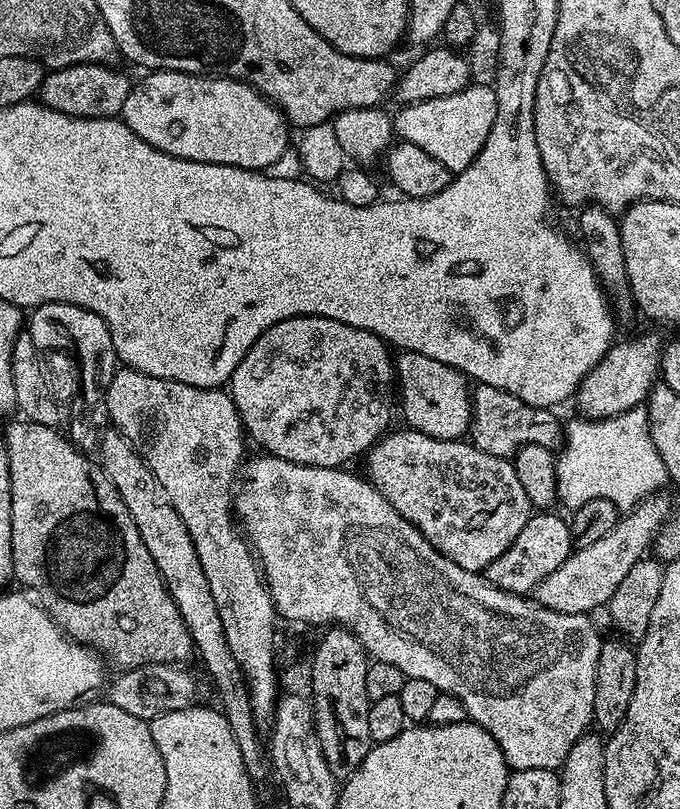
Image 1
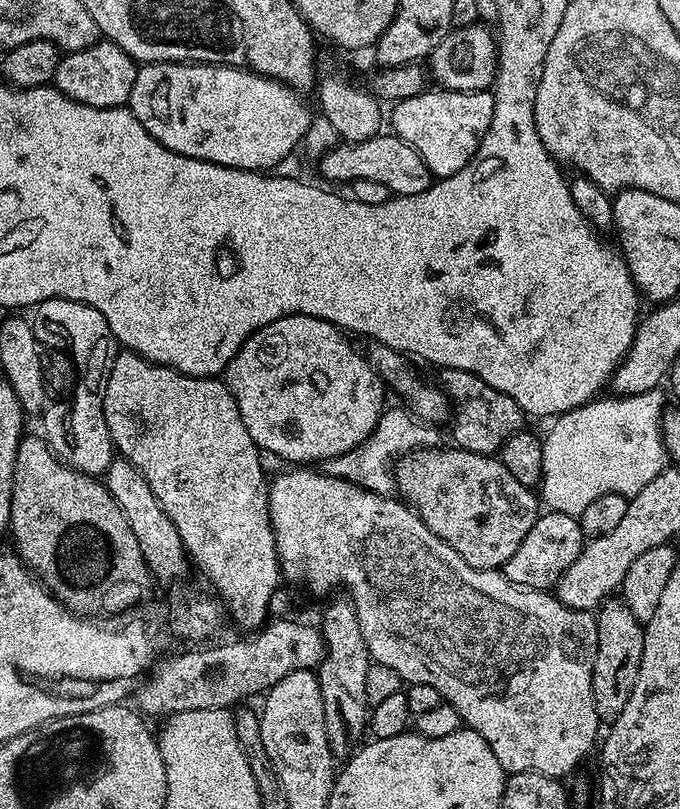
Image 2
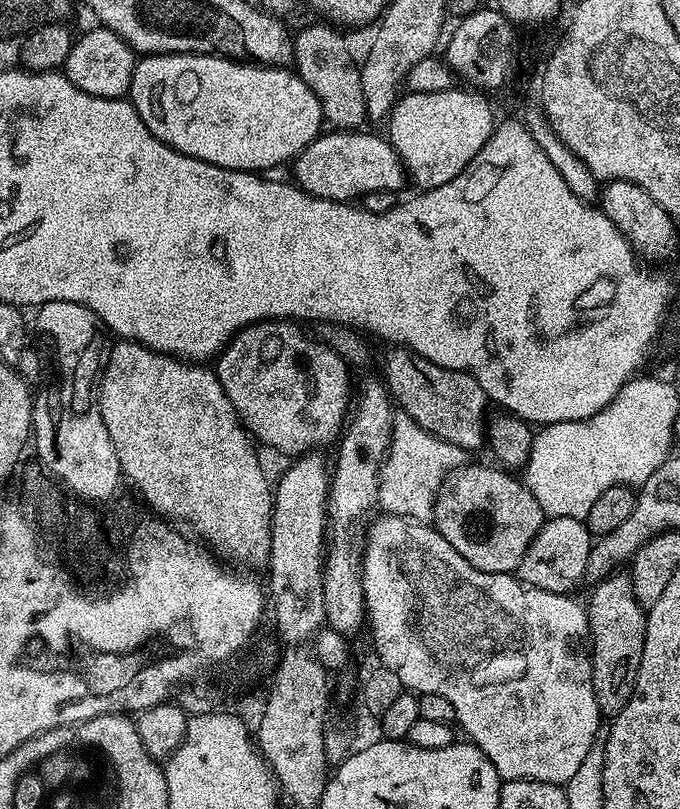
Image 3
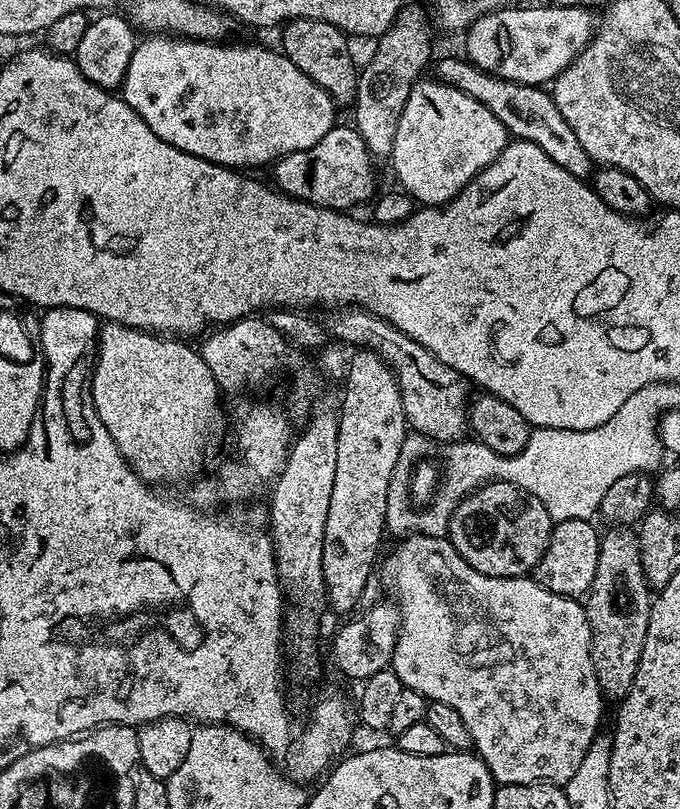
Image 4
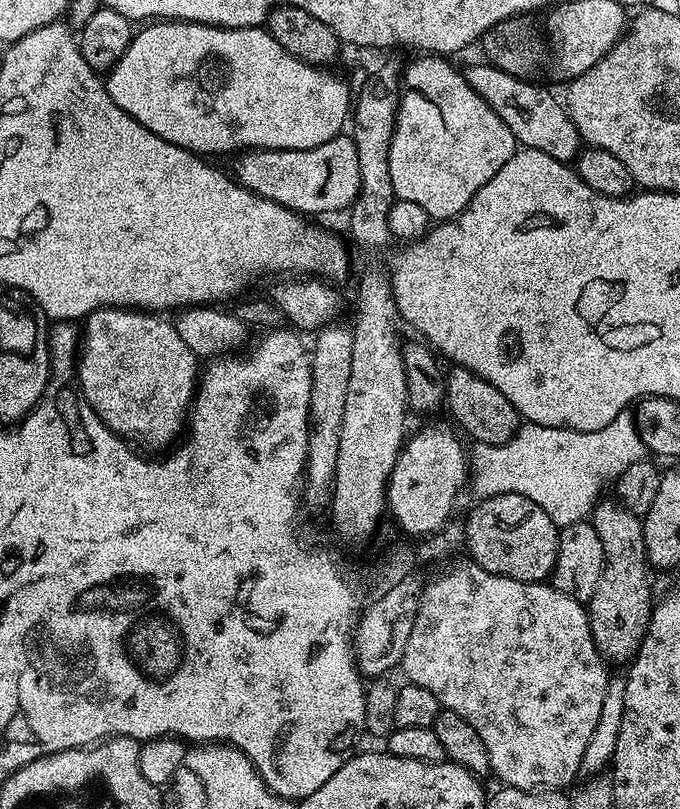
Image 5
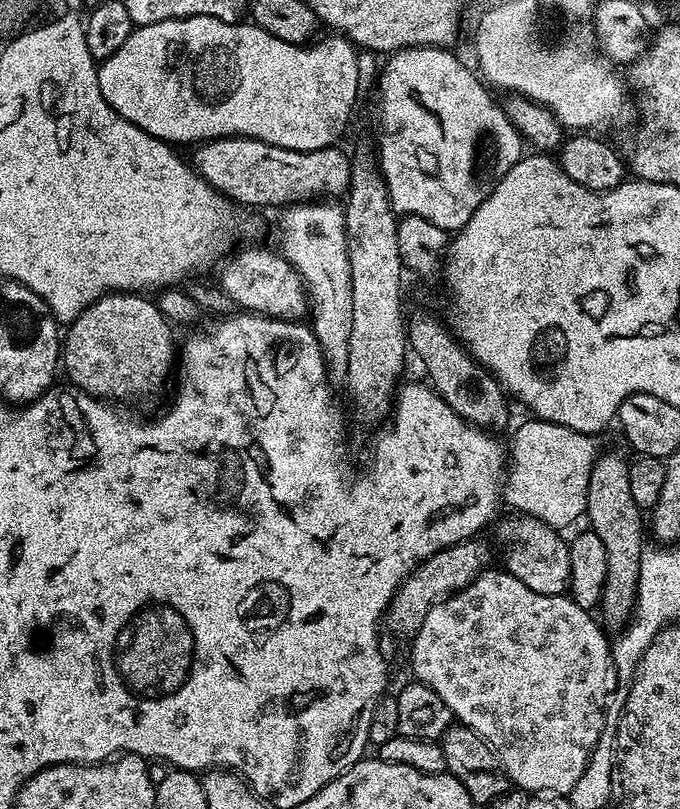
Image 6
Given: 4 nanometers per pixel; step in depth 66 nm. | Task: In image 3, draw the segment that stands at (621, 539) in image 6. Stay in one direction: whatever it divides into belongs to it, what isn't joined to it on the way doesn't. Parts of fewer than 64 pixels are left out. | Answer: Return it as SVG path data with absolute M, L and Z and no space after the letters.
M617 570L595 585L592 597L586 600L588 631L590 633L590 655L592 658L592 685L594 698L598 702L601 717L615 718L630 702L636 685L638 666L642 662L642 646L646 642L646 622L648 621L644 605L638 602L634 594L631 575Z

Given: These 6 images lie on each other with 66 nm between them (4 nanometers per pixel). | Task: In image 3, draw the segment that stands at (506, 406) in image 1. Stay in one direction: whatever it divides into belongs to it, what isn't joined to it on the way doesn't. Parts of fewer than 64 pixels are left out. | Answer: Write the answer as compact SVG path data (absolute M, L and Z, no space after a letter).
M392 346L388 350L384 356L382 379L403 412L414 418L418 426L454 446L465 450L483 449L490 401L479 382L469 372L438 366L408 348Z

